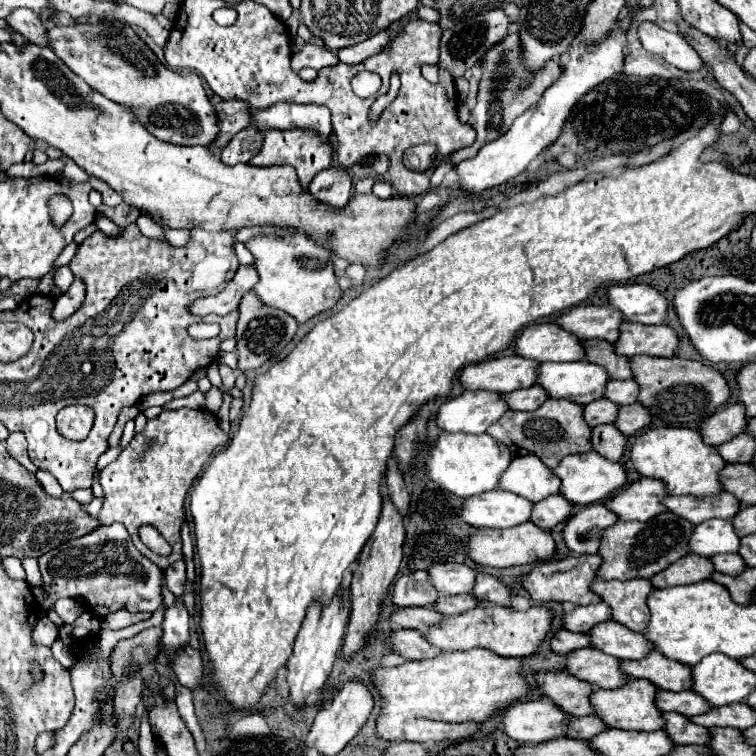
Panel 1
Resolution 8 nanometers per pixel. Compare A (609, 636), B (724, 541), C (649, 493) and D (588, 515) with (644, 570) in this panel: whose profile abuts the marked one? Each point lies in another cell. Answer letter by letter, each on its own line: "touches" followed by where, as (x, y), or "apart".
A: apart
B: touches (690, 539)
C: touches (644, 520)
D: touches (603, 533)

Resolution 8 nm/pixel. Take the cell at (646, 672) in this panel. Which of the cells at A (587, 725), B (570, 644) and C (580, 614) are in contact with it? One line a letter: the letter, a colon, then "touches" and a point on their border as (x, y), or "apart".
A: apart
B: apart
C: apart

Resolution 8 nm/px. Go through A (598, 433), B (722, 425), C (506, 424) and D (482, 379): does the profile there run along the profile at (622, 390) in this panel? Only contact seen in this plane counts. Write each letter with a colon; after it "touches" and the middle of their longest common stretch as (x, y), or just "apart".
A: apart
B: apart
C: touches (612, 400)
D: apart

